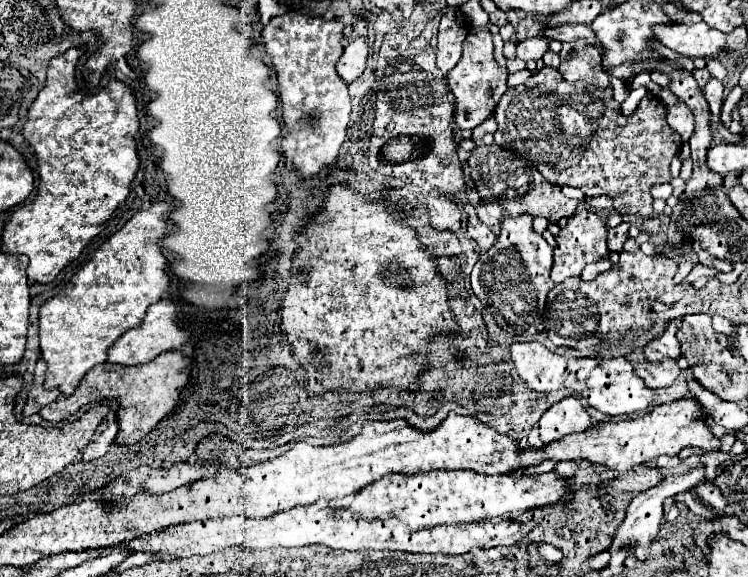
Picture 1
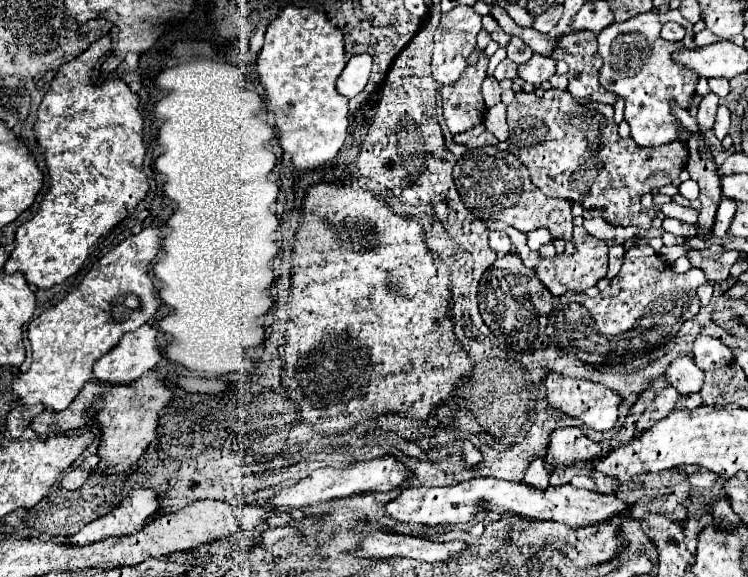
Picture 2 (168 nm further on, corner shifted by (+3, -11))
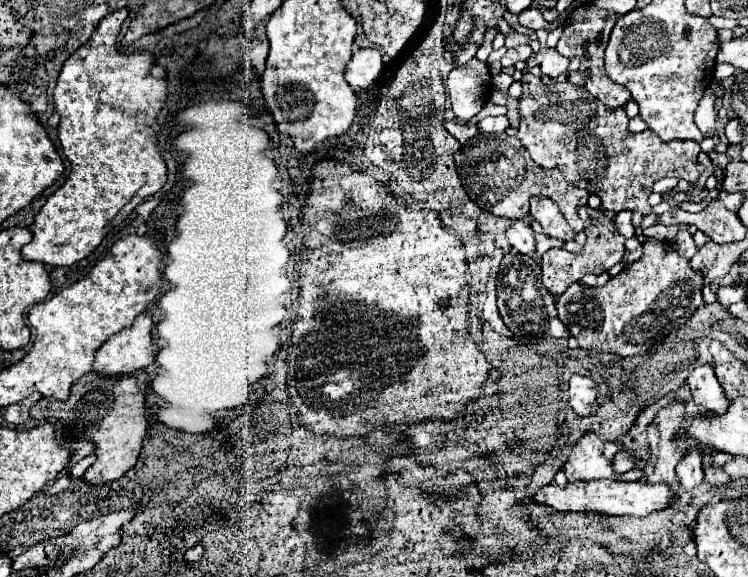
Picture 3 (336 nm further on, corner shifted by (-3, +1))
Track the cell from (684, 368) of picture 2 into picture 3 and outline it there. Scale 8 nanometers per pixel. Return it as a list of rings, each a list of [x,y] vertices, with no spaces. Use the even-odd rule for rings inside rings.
[[[702,364],[702,366],[694,368],[686,382],[688,382],[688,386],[692,390],[692,398],[700,406],[700,410],[726,412],[730,400],[724,396],[724,390],[718,384],[718,380],[714,376],[714,368],[710,364]]]

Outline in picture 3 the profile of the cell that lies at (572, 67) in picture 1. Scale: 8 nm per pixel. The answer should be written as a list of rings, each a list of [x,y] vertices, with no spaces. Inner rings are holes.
[[[590,2],[582,4],[568,18],[568,26],[564,28],[564,32],[558,40],[558,46],[556,46],[556,50],[566,58],[572,58],[572,56],[580,58],[580,70],[578,72],[582,74],[582,78],[586,82],[584,84],[586,90],[596,98],[604,98],[604,104],[608,108],[624,106],[630,100],[630,92],[622,84],[612,82],[604,72],[604,50],[606,50],[606,42],[608,42],[608,36],[610,36],[614,22],[616,22],[616,12],[594,8],[594,4],[590,4]]]

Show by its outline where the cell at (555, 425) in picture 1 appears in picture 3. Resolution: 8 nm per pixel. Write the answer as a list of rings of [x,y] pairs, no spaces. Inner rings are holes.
[[[586,432],[572,448],[572,454],[564,462],[562,470],[568,480],[592,480],[592,478],[610,478],[614,480],[614,472],[610,468],[612,460],[602,458],[604,442],[594,434]]]

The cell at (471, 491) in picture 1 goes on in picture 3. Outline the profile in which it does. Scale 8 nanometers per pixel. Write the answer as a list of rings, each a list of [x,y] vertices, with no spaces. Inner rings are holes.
[[[588,480],[588,482],[568,482],[564,488],[556,484],[540,486],[532,502],[548,504],[562,512],[594,512],[604,516],[646,516],[654,510],[662,510],[672,504],[672,494],[664,484],[646,484],[646,482],[616,482],[616,480]]]

